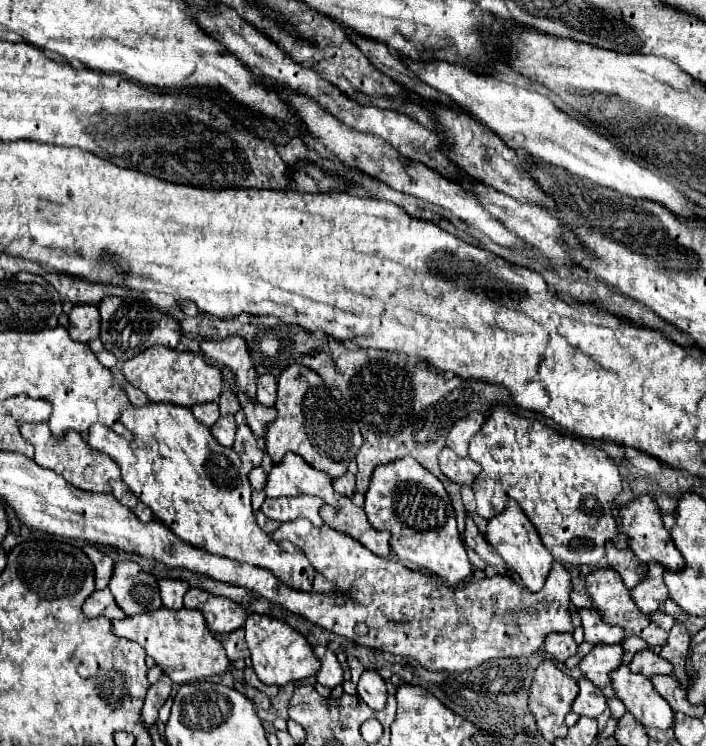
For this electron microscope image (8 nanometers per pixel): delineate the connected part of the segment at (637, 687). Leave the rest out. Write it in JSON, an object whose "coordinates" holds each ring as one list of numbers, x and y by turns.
{"coordinates":[[621,664,611,672,611,686,625,708,645,728,669,730,673,726,671,706,655,692,647,676,635,674,627,668,627,664]]}

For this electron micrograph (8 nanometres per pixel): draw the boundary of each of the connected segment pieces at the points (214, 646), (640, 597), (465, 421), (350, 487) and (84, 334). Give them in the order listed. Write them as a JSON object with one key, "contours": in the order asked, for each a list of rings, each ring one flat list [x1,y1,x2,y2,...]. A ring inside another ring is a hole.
{"contours":[[[159,608,123,620,113,620,111,624,113,634,141,644,147,656,151,656,157,666,177,684,205,680,209,676,223,674,229,668,229,658,223,650,223,644,211,634,211,630,207,630,205,618,199,614,199,610]],[[657,562,649,564,647,578,643,582,639,582,639,586,635,586,631,590,631,598,633,598,633,602,637,604,637,608,643,614,657,612,659,606,669,598,667,586,663,582,663,572,665,572,665,568,659,566]],[[473,412,461,420,457,420,447,436,447,446,461,458,467,456,467,448,469,448,469,440,473,434,477,434,481,430,481,426,485,424,485,416,481,412]],[[345,472,341,478,333,480,333,488,341,496,353,496,355,494,355,476,351,472]],[[81,304,75,306,69,314,69,334,75,342,91,342,99,338,99,328,101,328,101,318,97,306,91,304]]]}

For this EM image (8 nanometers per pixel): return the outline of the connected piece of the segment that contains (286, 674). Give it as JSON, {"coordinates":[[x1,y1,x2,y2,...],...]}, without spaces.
{"coordinates":[[249,614,247,624,245,624,245,642,251,652,251,662,253,670,259,676,263,684,277,684,285,686,287,682,299,682,303,678,315,676,319,670,319,660,313,654,309,642,305,640,303,634,293,630,289,624,263,616,263,614]]}

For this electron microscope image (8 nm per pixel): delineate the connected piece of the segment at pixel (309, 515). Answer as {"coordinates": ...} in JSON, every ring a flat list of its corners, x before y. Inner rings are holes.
{"coordinates":[[281,496,281,498,265,498,261,512,277,522,289,522,297,518,311,520,313,526,323,526,319,518,319,508,323,500,315,496]]}

